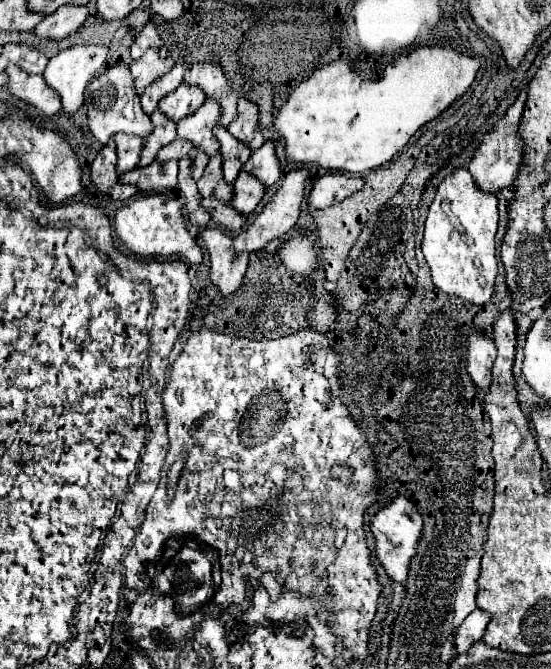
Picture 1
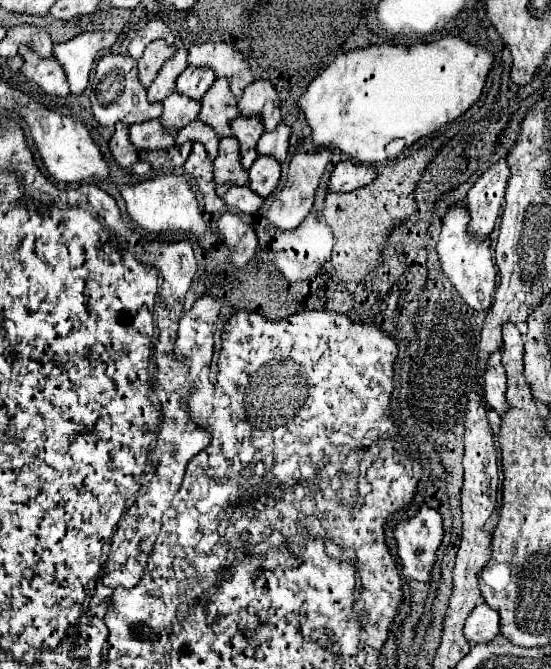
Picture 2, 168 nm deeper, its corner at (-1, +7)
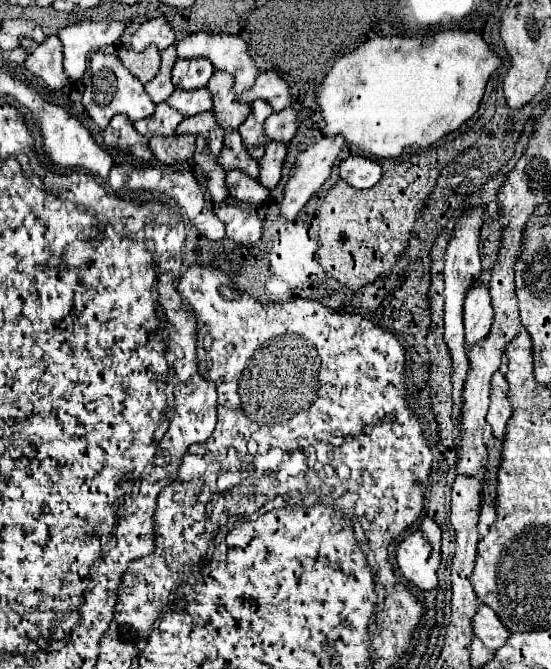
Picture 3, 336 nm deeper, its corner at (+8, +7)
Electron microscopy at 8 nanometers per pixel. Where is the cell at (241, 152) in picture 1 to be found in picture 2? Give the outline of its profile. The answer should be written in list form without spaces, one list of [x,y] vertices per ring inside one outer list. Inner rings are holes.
[[[239,116],[231,122],[235,138],[241,142],[241,164],[243,168],[251,168],[257,154],[257,140],[263,134],[263,124],[257,116]]]

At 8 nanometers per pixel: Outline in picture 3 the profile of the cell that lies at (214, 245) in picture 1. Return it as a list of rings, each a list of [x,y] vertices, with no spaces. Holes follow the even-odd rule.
[[[224,204],[216,210],[216,216],[226,224],[226,236],[242,246],[252,246],[262,236],[262,220],[246,208]]]

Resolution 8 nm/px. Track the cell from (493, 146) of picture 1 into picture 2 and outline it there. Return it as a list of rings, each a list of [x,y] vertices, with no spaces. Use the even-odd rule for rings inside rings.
[[[499,160],[469,190],[467,194],[467,210],[471,214],[469,236],[475,236],[477,240],[487,240],[489,234],[493,232],[495,218],[503,206],[507,178],[509,178],[507,160]]]

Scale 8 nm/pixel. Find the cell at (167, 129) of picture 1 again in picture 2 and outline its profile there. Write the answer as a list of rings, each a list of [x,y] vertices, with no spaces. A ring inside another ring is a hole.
[[[175,92],[163,100],[161,122],[169,130],[175,130],[175,128],[179,130],[179,128],[187,126],[189,122],[193,122],[197,118],[199,110],[201,110],[199,100],[189,100],[187,96],[181,96]]]

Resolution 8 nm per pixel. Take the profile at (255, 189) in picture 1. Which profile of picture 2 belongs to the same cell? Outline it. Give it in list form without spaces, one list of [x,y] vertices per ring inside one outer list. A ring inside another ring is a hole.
[[[259,156],[249,168],[249,188],[259,196],[267,198],[279,184],[281,164],[271,156]]]

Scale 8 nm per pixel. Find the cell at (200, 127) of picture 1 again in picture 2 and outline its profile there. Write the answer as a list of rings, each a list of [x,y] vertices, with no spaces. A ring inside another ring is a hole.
[[[217,78],[201,100],[199,120],[209,124],[219,136],[233,136],[233,132],[229,130],[229,120],[235,120],[237,116],[239,108],[229,82],[225,78]]]

